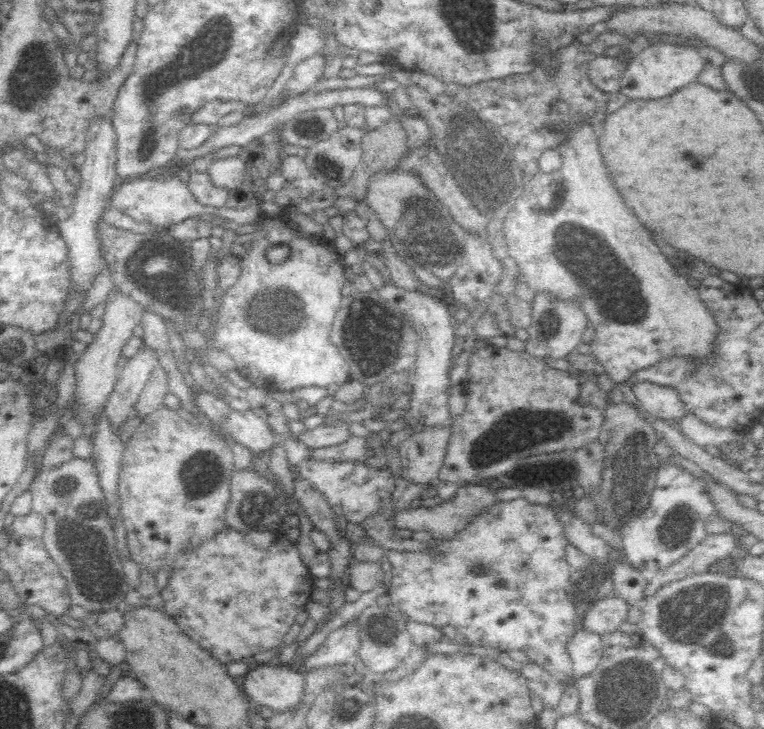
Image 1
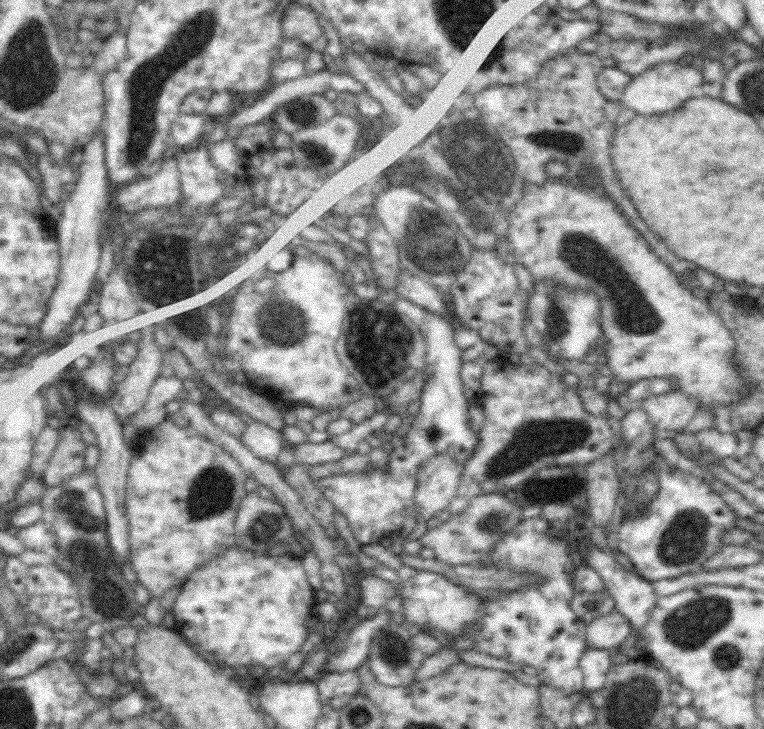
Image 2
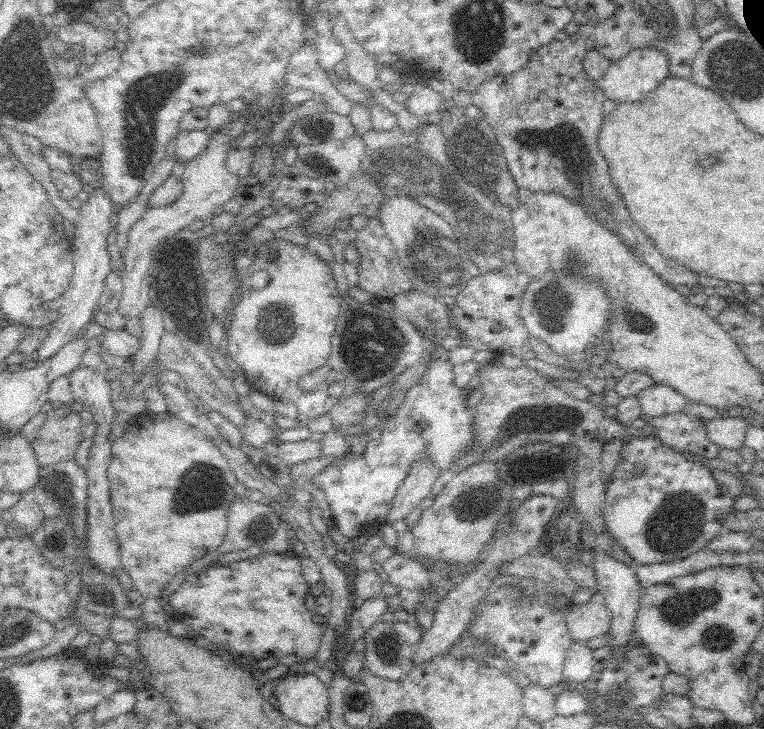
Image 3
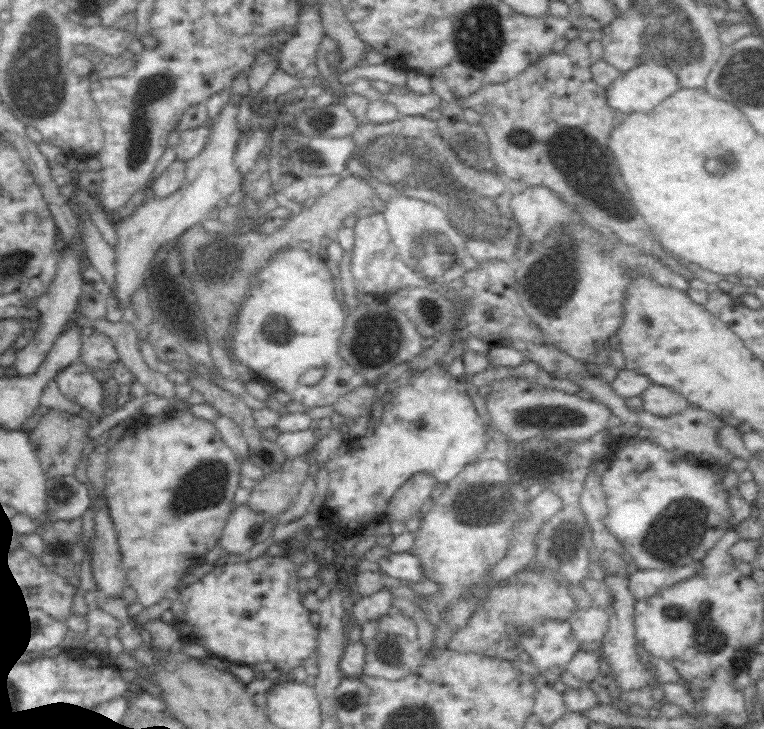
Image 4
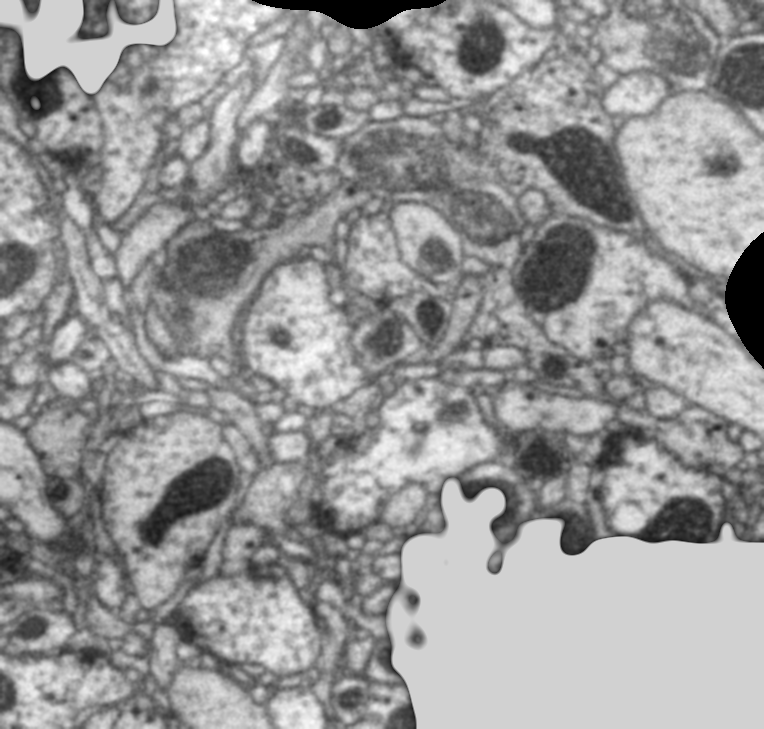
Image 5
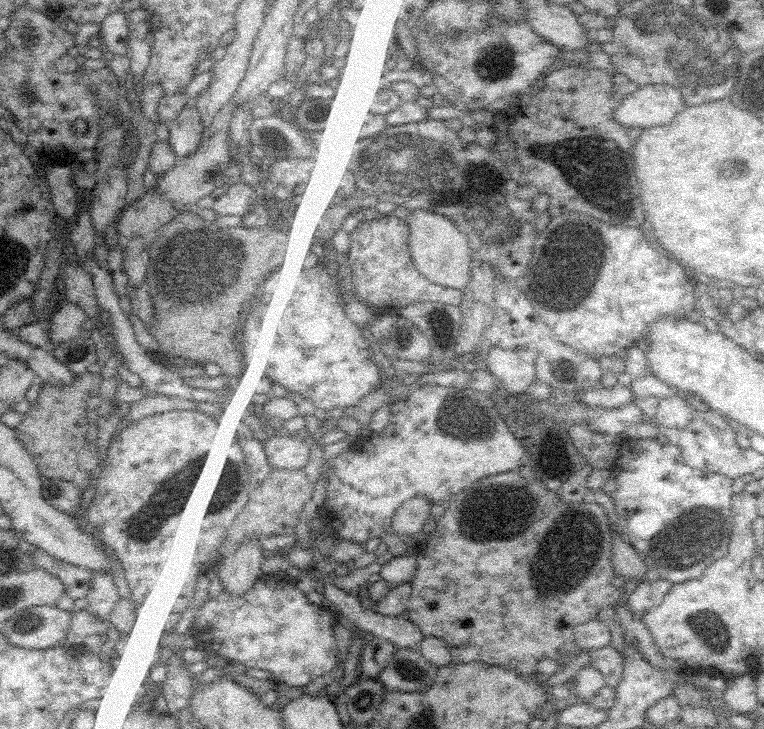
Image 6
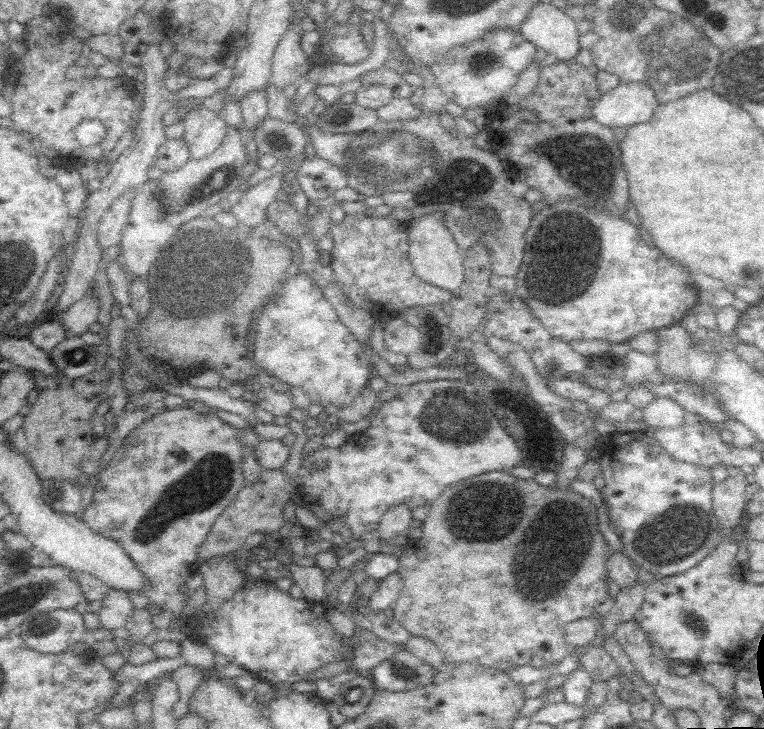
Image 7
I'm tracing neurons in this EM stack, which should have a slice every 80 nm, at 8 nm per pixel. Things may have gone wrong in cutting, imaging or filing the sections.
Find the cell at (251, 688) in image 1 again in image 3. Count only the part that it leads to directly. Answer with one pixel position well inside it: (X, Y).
(305, 698)

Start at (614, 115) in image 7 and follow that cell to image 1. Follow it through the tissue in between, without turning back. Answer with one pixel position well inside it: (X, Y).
(665, 67)

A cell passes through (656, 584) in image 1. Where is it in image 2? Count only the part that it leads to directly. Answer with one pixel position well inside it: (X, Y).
(730, 556)

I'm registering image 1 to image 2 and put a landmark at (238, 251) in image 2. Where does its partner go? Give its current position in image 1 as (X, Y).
(241, 255)

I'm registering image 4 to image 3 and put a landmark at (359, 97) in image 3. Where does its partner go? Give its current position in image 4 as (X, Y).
(355, 91)

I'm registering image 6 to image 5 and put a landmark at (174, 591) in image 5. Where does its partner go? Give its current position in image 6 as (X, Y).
(185, 595)

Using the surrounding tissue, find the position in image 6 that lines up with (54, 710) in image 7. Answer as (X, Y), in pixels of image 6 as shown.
(43, 706)

